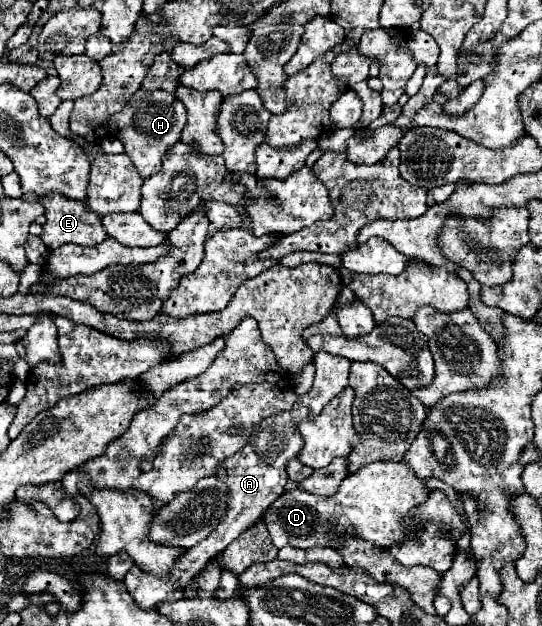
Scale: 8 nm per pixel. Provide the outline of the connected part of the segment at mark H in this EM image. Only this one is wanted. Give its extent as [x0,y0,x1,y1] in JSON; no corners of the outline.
[109,90,185,178]

